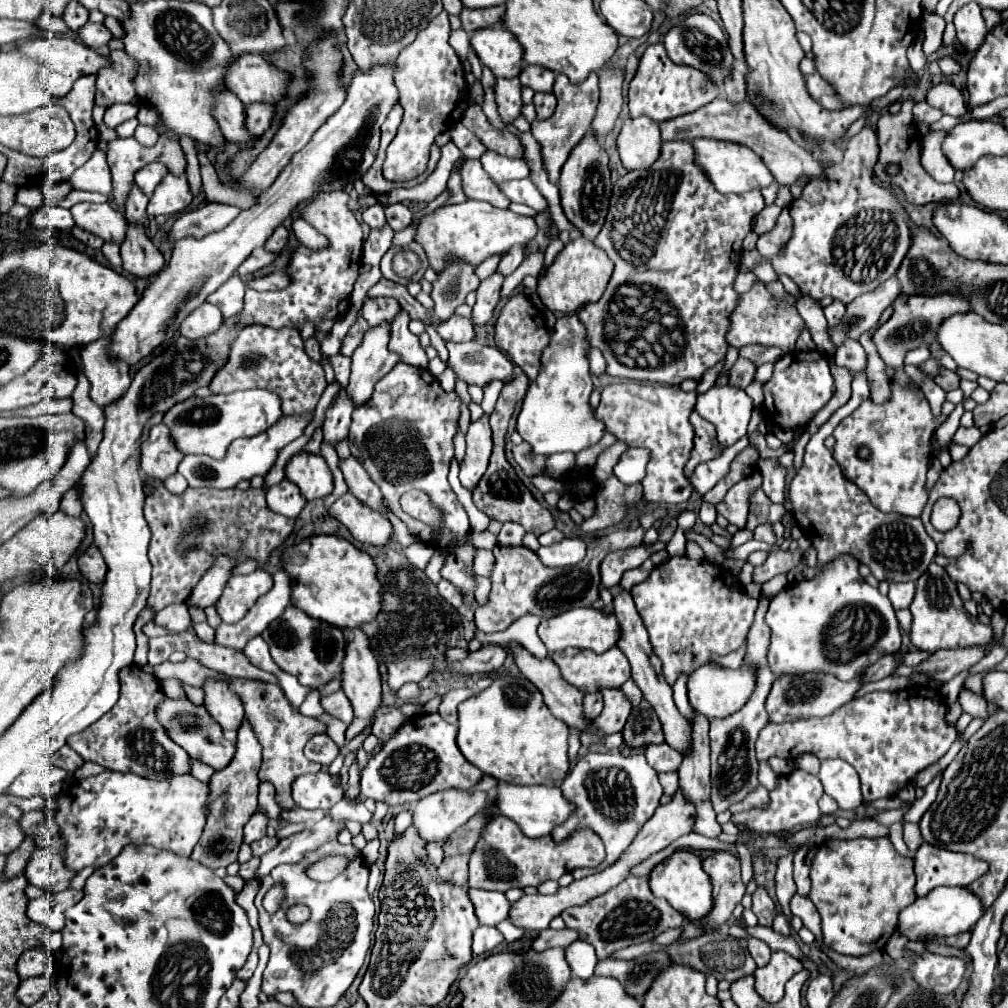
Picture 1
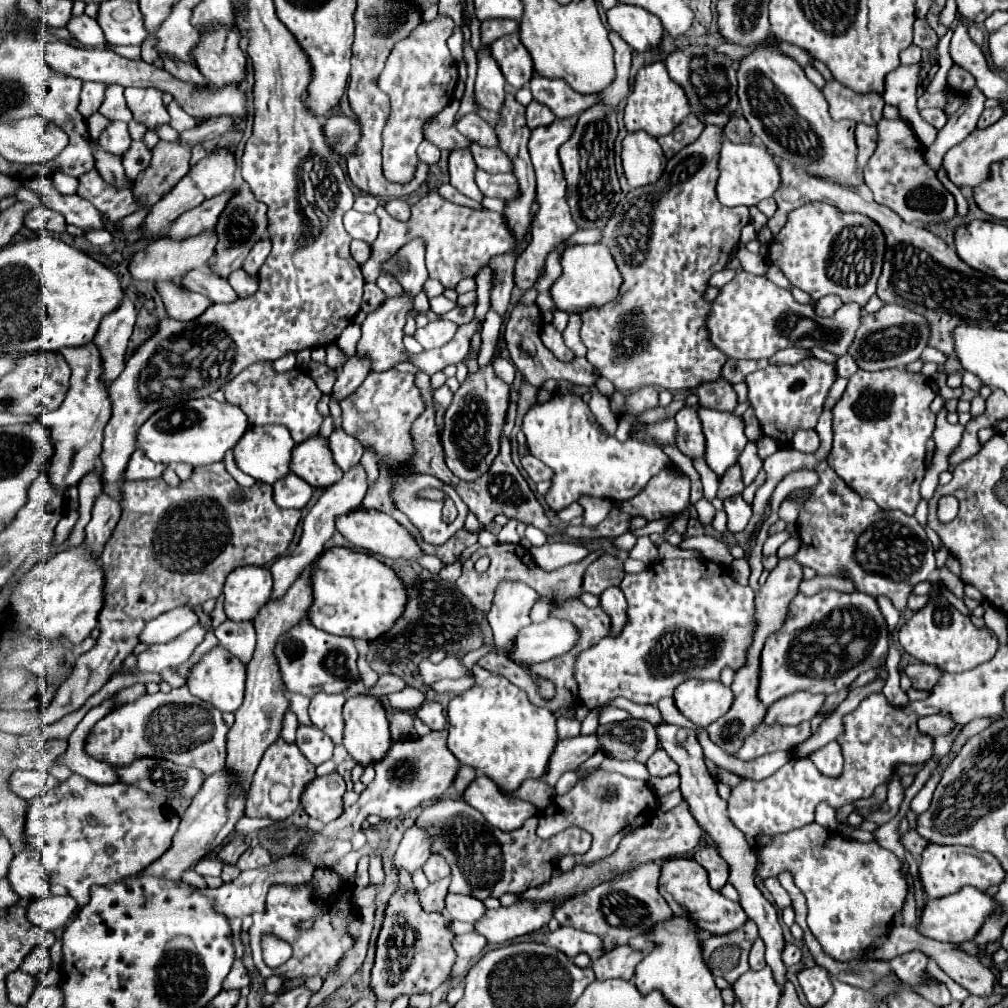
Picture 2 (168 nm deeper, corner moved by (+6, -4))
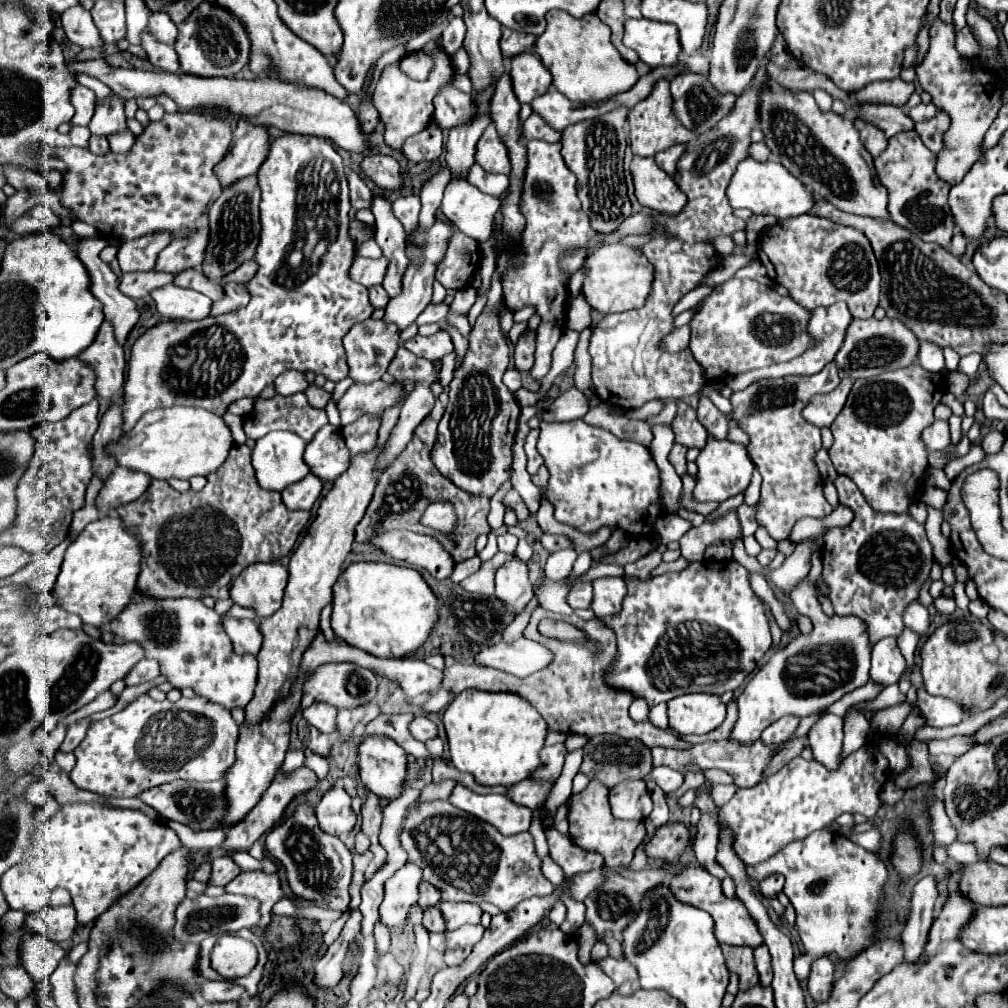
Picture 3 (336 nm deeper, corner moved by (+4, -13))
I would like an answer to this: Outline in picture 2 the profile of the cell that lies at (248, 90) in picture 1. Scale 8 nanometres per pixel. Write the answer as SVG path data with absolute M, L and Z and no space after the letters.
M217 26L215 30L201 30L201 42L193 50L193 58L199 72L215 86L239 86L245 82L245 54L239 48L239 34L231 28Z

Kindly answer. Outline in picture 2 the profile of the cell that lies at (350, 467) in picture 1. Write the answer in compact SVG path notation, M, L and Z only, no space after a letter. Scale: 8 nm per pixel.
M335 430L329 438L329 448L333 452L333 460L335 464L345 472L351 470L353 466L357 466L357 462L363 456L363 448L359 444L359 440L355 440L353 436L345 434L343 430Z

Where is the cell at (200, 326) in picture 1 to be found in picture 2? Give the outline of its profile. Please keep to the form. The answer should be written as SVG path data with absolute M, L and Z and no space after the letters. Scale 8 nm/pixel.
M157 282L157 292L161 294L165 308L173 320L189 322L199 318L209 306L209 298L197 292L183 292L173 282Z

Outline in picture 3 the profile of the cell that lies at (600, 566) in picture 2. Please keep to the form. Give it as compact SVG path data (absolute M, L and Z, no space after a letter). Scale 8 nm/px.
M575 583L567 595L567 603L573 609L589 609L593 599L591 583Z

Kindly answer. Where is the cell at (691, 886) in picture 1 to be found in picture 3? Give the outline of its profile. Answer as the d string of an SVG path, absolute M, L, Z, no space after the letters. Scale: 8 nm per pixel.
M687 867L687 869L683 869L679 875L675 875L671 879L671 889L681 901L703 909L703 911L707 911L713 917L713 921L715 921L715 937L717 937L719 943L749 945L749 947L757 947L759 943L763 943L763 935L761 935L757 923L749 915L749 911L741 903L741 899L725 897L723 891L721 891L721 881L715 879L711 873L703 871L701 867Z

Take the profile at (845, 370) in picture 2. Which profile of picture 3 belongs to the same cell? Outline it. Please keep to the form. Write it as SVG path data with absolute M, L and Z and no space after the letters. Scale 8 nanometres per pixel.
M843 379L837 391L831 391L829 395L811 397L811 401L803 407L803 419L807 419L807 423L815 427L829 427L839 415L839 411L843 409L847 395L851 391L851 385L853 383L849 379Z

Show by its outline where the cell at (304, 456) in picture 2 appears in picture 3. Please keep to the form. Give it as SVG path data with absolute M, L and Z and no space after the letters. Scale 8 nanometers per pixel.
M331 423L321 427L319 435L315 435L315 439L305 449L307 465L323 481L337 479L349 467L349 459L351 455L343 443L343 437L339 435L339 427Z

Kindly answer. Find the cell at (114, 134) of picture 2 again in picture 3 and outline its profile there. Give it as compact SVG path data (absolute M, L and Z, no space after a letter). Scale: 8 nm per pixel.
M111 95L105 99L97 99L95 115L89 123L89 131L95 135L111 135L115 131L125 129L125 105L119 95Z

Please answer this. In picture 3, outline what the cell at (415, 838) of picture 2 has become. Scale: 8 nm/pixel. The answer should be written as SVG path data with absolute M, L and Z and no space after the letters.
M405 863L387 883L385 883L385 899L379 907L379 921L387 929L403 931L407 925L409 909L419 897L421 869L415 863Z

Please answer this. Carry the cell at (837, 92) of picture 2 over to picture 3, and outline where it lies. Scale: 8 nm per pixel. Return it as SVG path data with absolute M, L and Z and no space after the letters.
M859 105L857 117L863 117L867 123L883 129L887 137L893 137L901 131L911 131L915 127L913 119L909 119L899 107L893 105Z

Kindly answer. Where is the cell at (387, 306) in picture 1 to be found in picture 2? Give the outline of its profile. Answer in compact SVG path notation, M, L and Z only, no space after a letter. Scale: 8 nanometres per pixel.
M365 284L365 292L363 292L363 300L361 300L361 310L365 314L371 314L373 310L377 310L377 306L381 306L381 302L385 302L385 294L381 294L381 290L375 284Z

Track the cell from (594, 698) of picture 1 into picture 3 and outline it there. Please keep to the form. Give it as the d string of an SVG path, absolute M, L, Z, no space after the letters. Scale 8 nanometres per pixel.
M563 743L553 745L553 747L543 747L543 751L539 753L541 765L539 771L535 771L535 775L531 775L529 779L537 779L537 781L557 781L557 777L561 775L563 769L563 761L565 761L565 747Z

